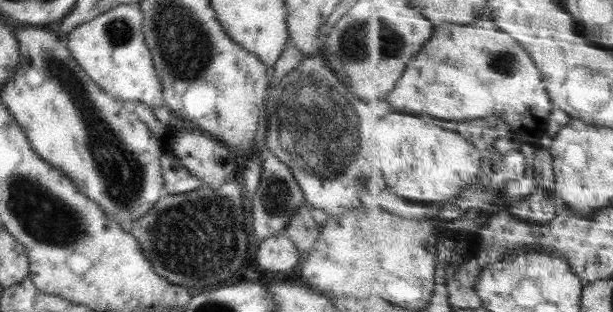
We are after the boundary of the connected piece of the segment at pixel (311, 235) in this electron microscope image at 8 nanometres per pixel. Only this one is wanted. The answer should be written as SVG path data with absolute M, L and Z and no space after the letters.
M309 205L301 206L288 221L283 233L295 244L301 253L309 253L318 240L320 227L311 216Z

